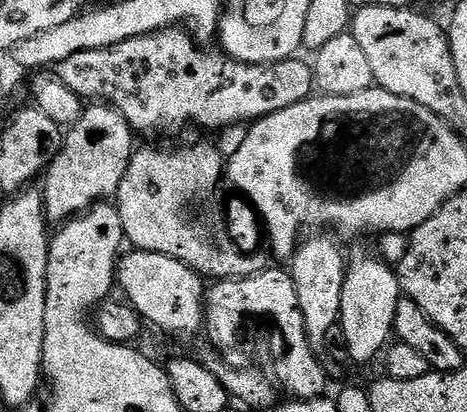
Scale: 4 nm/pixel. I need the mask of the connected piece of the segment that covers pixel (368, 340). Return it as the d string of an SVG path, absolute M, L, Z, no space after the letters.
M358 247L354 252L349 252L346 264L346 280L340 299L342 310L340 326L344 329L350 358L355 364L366 363L369 359L376 358L378 354L379 356L383 354L384 348L394 335L396 309L404 298L397 270L375 252L374 255Z

